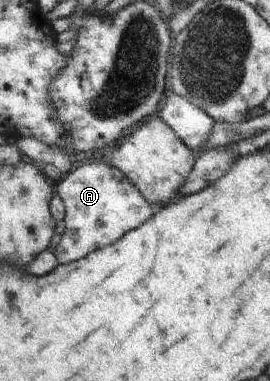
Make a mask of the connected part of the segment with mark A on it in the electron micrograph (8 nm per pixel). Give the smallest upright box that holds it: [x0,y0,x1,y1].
[55,159,156,265]

